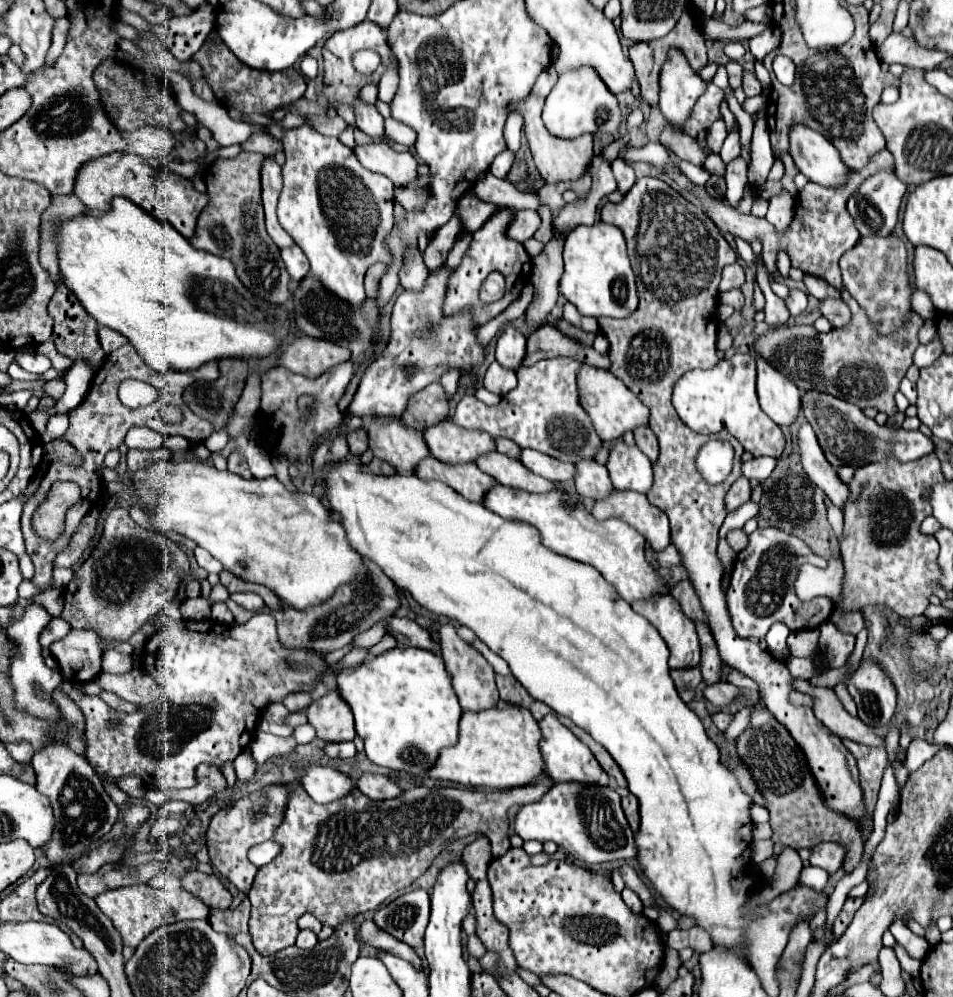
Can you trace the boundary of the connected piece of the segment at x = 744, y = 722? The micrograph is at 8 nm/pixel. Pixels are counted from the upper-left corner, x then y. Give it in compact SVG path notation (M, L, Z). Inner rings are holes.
M741 709L741 711L737 711L737 715L735 715L735 719L733 719L733 723L729 725L729 729L725 731L725 735L729 737L729 739L737 739L745 729L747 729L747 725L749 725L749 717L753 715L753 711L749 711L749 709Z

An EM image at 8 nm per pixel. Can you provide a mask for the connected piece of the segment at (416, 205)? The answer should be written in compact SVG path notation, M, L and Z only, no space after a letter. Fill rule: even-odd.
M395 189L395 201L403 205L405 211L419 211L423 207L423 197L421 189Z

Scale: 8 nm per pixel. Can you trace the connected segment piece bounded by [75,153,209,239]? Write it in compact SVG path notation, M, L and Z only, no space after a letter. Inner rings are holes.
M113 153L105 155L101 159L93 159L93 163L85 163L81 169L81 175L77 177L75 195L91 209L91 211L107 211L111 207L113 197L125 197L151 213L153 217L171 223L183 237L191 239L195 235L195 221L201 213L201 209L209 203L207 193L195 191L193 183L189 179L183 181L181 175L175 175L173 171L161 171L151 167L147 161L143 161L139 155L131 153Z

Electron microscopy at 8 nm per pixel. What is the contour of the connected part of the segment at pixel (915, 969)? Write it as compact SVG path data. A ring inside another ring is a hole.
M899 943L893 945L893 951L895 951L895 955L899 963L901 963L901 969L903 971L908 972L912 977L918 977L920 975L922 961L909 957L907 951L905 951L905 947L901 947Z

